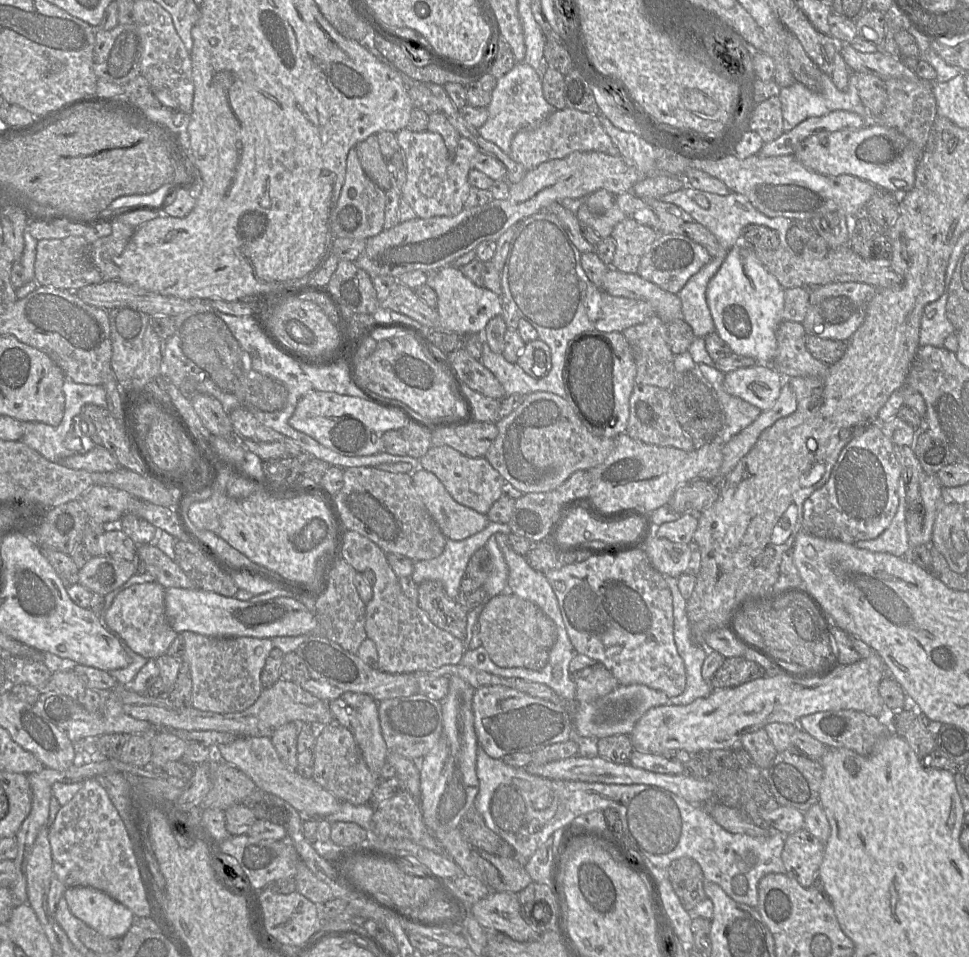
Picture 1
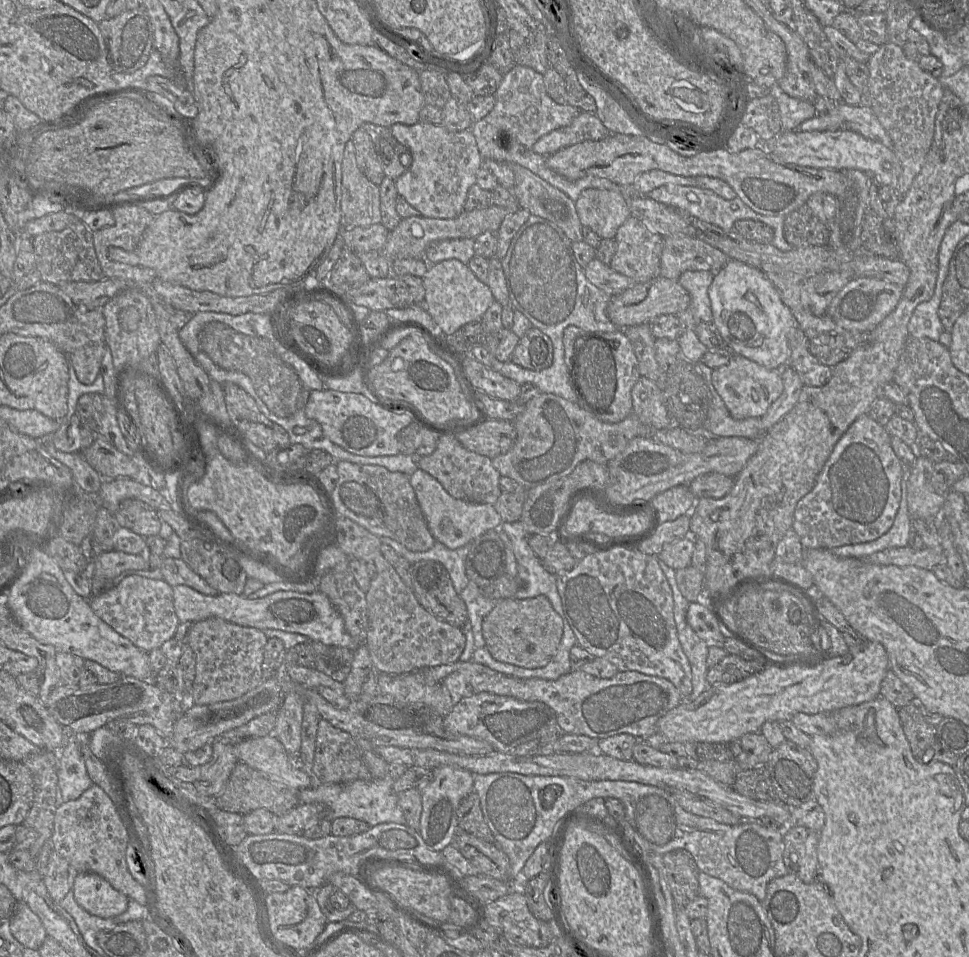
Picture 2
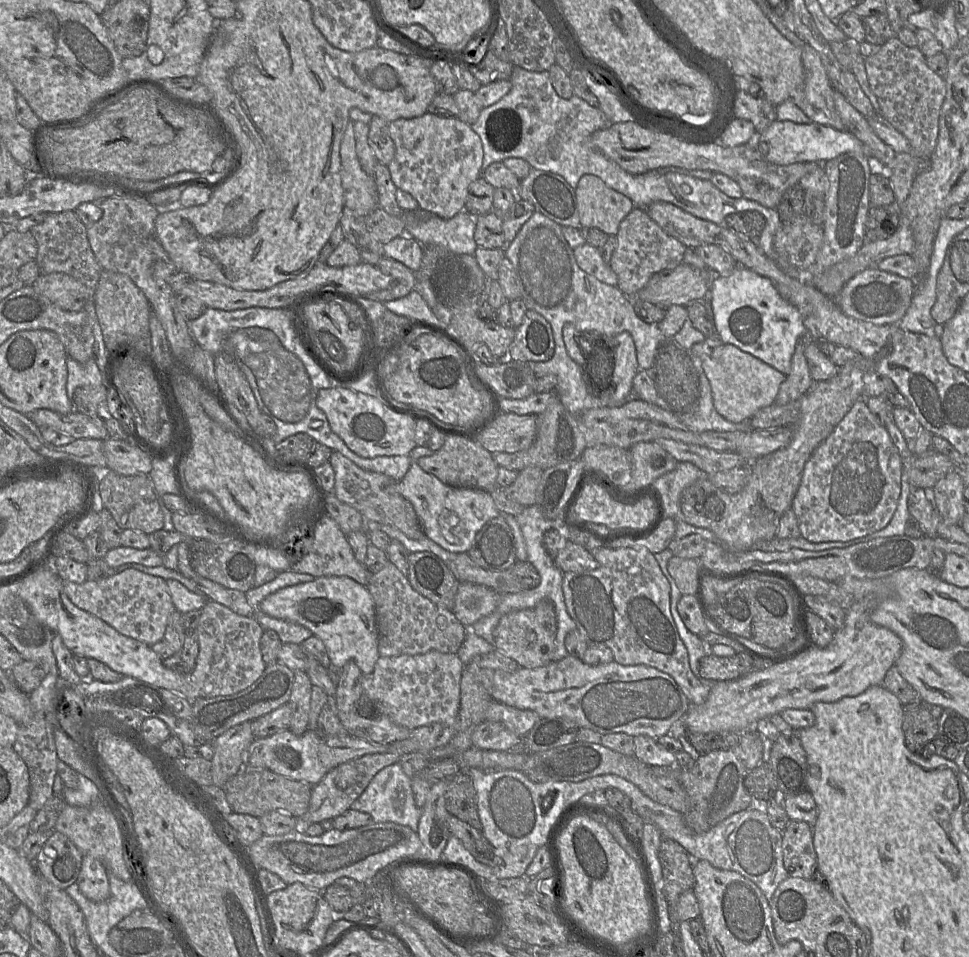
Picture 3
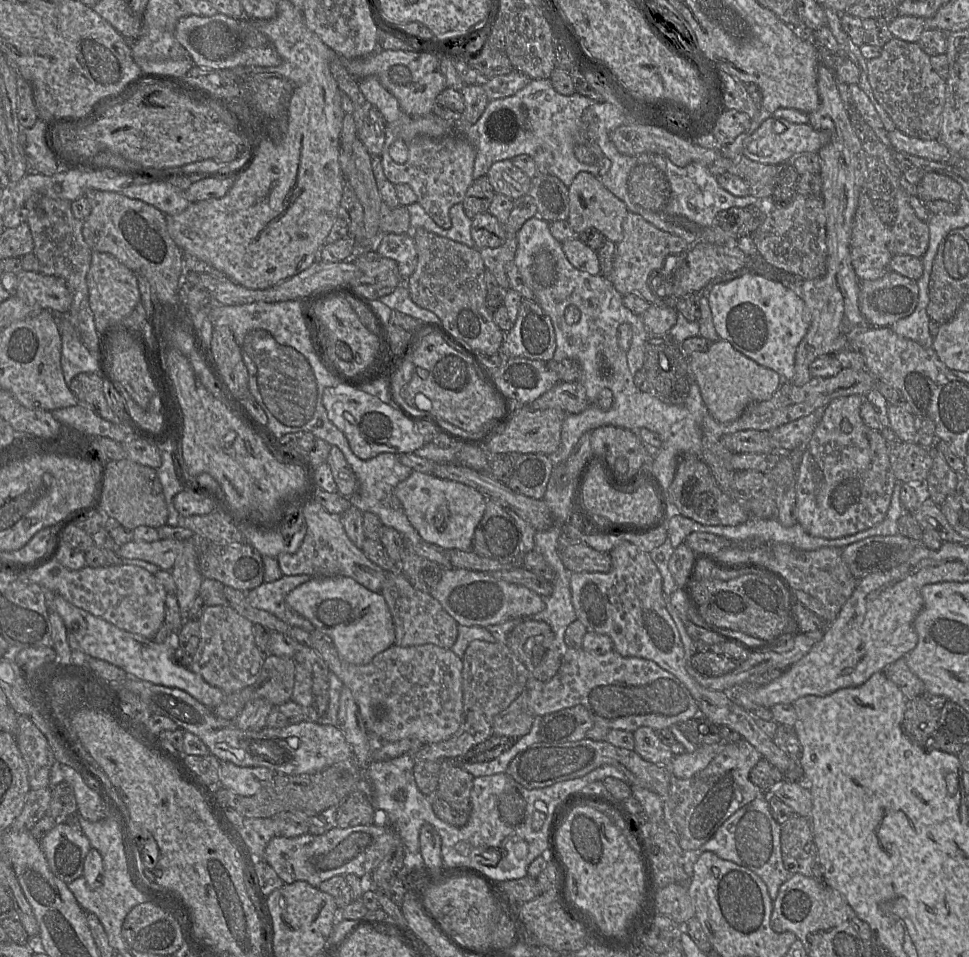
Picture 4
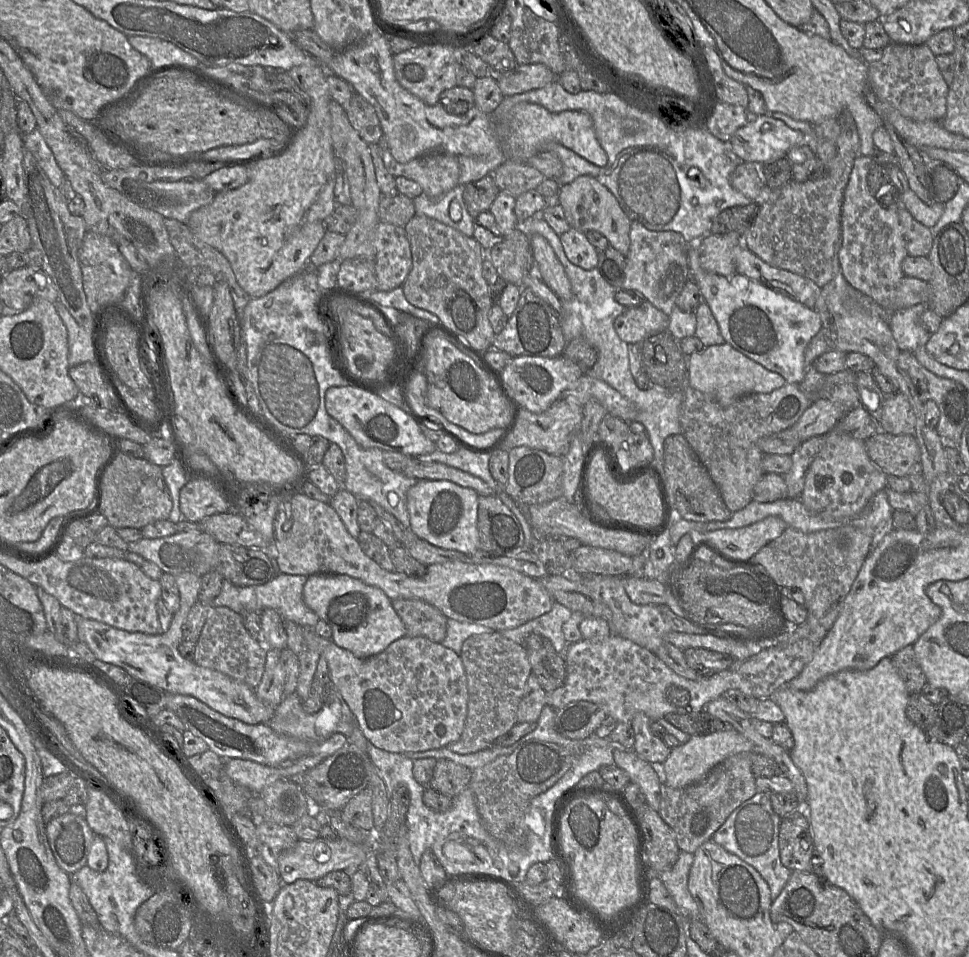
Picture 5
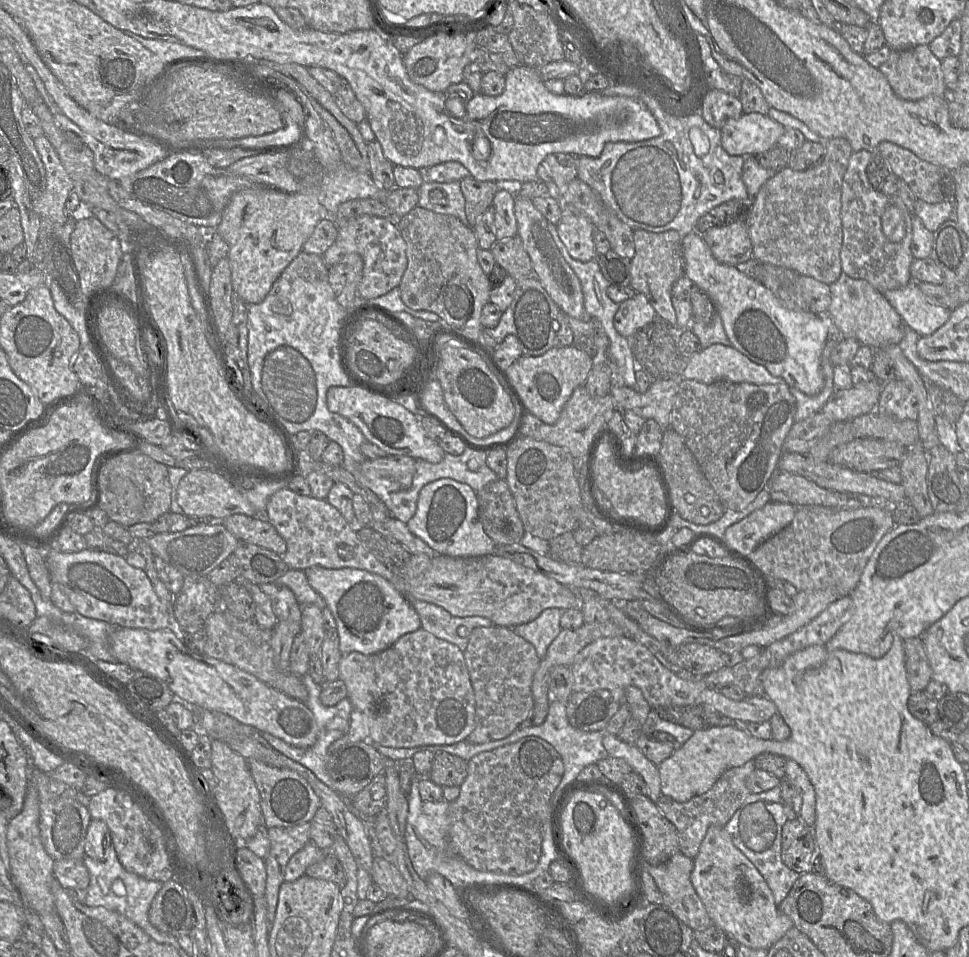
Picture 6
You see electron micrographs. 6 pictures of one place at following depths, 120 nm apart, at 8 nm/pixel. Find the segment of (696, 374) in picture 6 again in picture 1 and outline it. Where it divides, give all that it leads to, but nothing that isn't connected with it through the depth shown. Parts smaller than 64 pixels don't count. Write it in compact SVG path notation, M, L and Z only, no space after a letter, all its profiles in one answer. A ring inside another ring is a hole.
M755 364L725 374L724 389L741 398L762 412L773 407L777 401L784 377L771 364Z

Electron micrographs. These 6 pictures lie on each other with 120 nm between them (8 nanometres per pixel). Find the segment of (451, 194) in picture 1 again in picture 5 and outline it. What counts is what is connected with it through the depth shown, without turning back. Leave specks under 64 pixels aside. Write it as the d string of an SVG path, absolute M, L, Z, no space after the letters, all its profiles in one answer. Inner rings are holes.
M384 137L378 144L387 171L394 177L405 177L417 182L429 198L437 199L459 185L460 168L456 156L430 153L408 163L399 163L391 155Z

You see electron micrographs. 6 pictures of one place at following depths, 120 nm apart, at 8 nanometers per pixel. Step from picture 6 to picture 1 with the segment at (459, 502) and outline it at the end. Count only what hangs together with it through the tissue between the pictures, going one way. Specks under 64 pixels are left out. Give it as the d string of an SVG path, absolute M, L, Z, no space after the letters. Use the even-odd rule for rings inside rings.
M421 469L412 481L427 511L447 539L462 541L489 524L487 515L457 503L433 473Z

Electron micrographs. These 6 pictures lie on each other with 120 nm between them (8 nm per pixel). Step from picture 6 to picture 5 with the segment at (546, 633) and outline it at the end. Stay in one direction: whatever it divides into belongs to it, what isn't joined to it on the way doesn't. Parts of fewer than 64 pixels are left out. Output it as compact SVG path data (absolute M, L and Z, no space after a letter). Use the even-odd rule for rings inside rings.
M554 602L552 609L535 619L532 619L521 626L499 631L501 634L523 646L523 642L530 634L539 634L549 639L559 654L563 654L568 643L566 642L562 626L568 621L572 614L572 611L566 608L564 605Z

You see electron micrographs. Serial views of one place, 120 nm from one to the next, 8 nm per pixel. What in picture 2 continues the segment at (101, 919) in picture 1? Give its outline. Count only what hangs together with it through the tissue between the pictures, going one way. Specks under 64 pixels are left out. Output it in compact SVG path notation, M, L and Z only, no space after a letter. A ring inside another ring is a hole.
M78 873L72 889L78 905L101 918L115 917L128 907L129 898L96 873Z

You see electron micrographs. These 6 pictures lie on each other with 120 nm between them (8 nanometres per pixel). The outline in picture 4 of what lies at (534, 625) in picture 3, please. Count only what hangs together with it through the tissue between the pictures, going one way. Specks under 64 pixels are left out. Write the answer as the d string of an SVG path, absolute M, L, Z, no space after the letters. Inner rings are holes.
M525 621L518 624L509 633L505 644L525 665L530 676L539 681L549 681L561 666L562 656L555 646L553 631L546 622Z

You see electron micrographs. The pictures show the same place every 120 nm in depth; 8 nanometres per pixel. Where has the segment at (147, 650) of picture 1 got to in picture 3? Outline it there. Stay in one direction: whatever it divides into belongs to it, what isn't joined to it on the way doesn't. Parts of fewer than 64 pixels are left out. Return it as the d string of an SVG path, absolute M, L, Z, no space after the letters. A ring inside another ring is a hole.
M130 568L107 578L83 583L63 581L63 589L78 608L100 618L119 633L151 646L164 637L170 614L175 610L166 581Z

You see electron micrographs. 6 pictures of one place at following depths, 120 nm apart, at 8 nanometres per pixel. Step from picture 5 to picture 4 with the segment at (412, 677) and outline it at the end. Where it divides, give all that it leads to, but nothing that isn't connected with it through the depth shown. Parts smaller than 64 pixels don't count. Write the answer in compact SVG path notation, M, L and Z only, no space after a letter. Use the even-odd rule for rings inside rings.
M224 586L223 593L229 606L253 624L287 635L315 650L330 672L351 690L369 734L378 741L394 742L408 737L432 744L447 740L458 730L463 712L463 664L451 649L433 644L409 647L394 644L377 654L370 663L355 665L340 657L333 641L327 644L315 640L311 633L251 606L243 591Z

